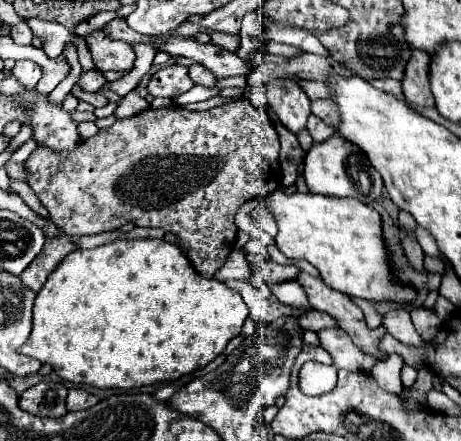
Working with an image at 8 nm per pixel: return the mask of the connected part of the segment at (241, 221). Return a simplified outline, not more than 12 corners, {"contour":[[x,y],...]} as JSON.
{"contour":[[245,203],[235,225],[249,237],[255,237],[255,221],[251,219],[251,203]]}

